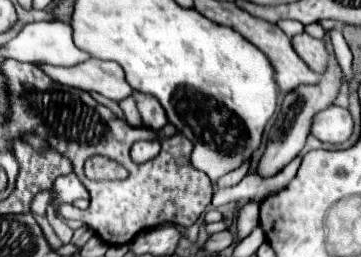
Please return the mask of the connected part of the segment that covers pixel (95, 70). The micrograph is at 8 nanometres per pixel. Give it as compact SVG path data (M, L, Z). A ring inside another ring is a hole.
M90 58L90 60L70 66L70 68L44 66L44 64L38 64L38 66L58 84L74 86L74 88L80 88L86 92L98 92L114 102L120 102L134 92L130 88L130 84L126 84L122 66L118 66L118 62Z

